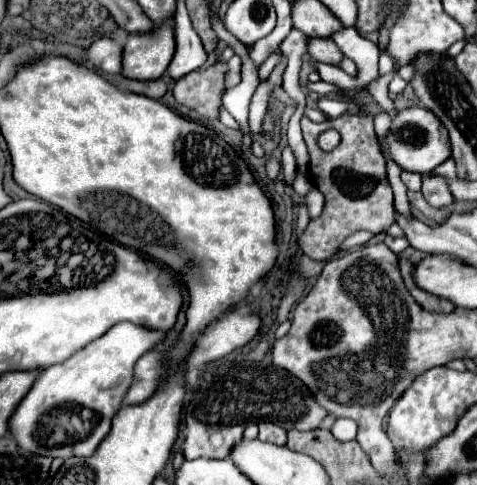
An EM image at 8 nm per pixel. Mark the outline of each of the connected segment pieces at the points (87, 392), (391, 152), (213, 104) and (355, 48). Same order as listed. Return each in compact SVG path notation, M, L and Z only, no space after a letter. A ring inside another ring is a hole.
M119 322L105 336L75 352L75 356L39 372L35 384L9 420L9 434L19 448L37 456L51 454L49 458L63 460L71 456L91 456L111 430L111 418L121 408L121 400L131 384L133 364L163 336L165 334L157 330ZM57 450L63 452L57 456Z
M419 106L397 112L391 120L391 128L387 136L379 144L381 144L381 152L385 152L401 170L417 172L417 174L433 172L451 154L449 134L445 126L439 122L439 118L431 110L419 108Z
M213 64L205 70L195 70L177 80L173 96L179 104L197 110L205 118L217 118L221 96L223 96L223 76L227 72L225 64Z
M345 28L337 32L333 36L333 42L343 50L347 58L351 58L357 64L357 82L361 86L379 78L379 68L377 68L379 48L375 46L375 42L359 36L355 28ZM371 48L377 48L377 50L371 50Z

